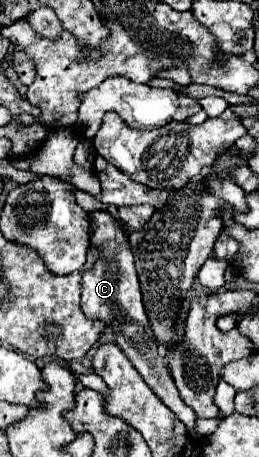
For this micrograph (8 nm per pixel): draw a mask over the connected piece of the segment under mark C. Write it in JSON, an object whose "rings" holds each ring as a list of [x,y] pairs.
{"rings":[[[109,212],[91,214],[91,244],[99,248],[99,258],[95,266],[83,274],[83,294],[81,306],[87,318],[103,320],[115,332],[115,342],[141,374],[145,384],[155,392],[155,396],[195,434],[195,412],[179,398],[179,390],[171,378],[169,368],[165,368],[165,358],[159,358],[157,344],[153,342],[153,332],[143,308],[139,280],[133,264],[133,254],[129,250],[127,234],[121,230],[119,222]]]}

